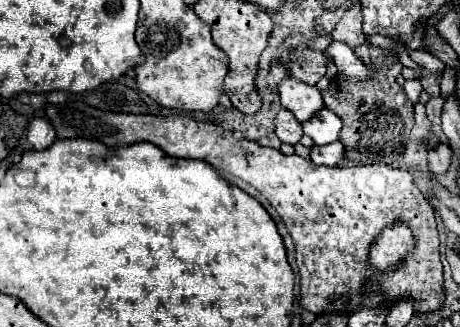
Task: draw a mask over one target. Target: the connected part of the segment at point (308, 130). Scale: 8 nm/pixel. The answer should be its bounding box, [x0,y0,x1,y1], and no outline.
[302,108,342,146]

